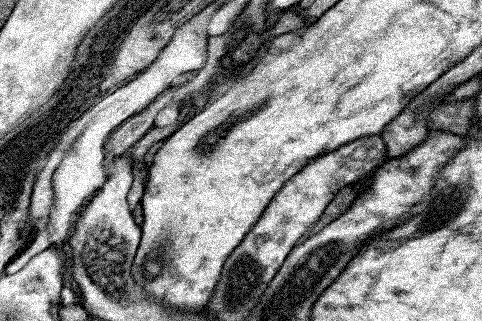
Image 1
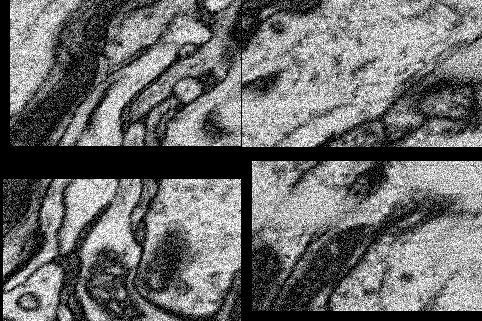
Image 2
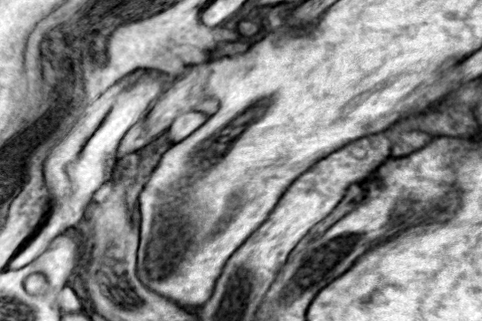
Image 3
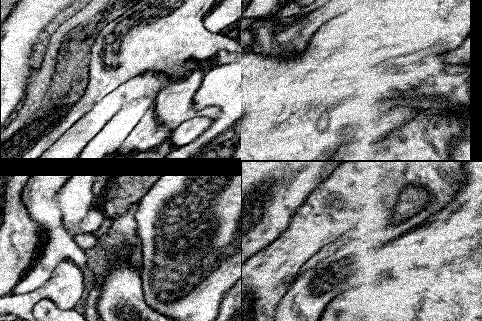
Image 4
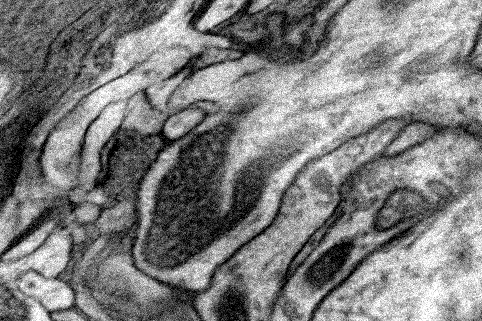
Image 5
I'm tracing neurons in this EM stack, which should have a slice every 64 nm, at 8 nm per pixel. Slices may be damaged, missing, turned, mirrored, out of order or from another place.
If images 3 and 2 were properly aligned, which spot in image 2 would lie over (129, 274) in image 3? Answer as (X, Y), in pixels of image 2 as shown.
(128, 286)

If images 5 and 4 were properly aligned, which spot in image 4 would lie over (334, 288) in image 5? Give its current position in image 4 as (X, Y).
(345, 291)

